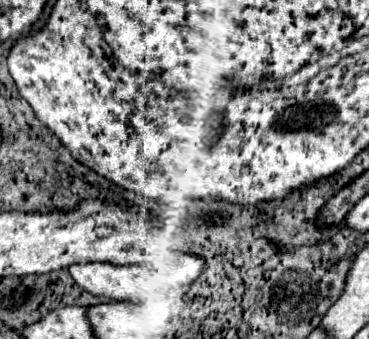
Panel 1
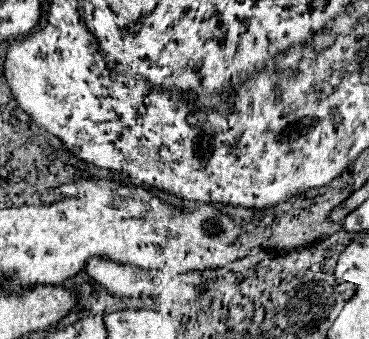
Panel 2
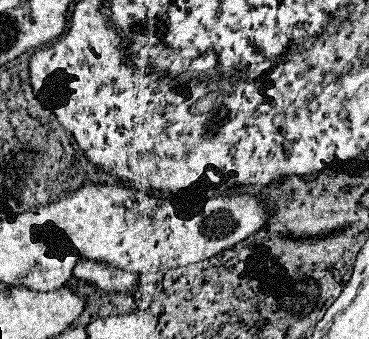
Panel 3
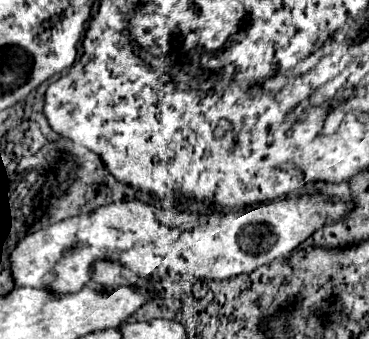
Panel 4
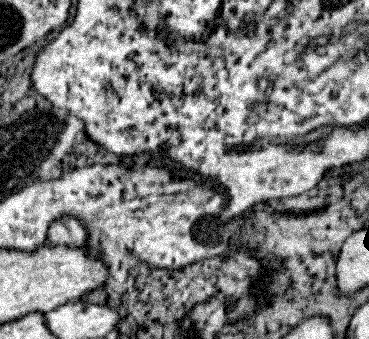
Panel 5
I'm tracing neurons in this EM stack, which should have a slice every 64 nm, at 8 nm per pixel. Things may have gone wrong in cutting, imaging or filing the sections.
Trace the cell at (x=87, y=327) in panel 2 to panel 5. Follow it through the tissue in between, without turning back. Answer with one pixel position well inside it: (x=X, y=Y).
(x=30, y=333)

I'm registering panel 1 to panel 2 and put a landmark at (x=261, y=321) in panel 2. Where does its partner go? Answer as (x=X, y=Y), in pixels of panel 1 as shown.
(x=248, y=301)

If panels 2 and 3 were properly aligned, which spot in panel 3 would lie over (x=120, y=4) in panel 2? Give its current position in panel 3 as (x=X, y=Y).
(x=139, y=0)

